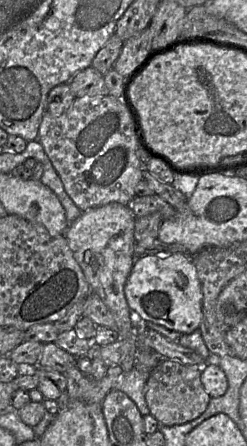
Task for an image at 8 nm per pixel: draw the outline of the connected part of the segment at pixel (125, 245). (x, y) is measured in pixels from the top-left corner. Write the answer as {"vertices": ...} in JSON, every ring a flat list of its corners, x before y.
{"vertices":[[112,202,83,211,79,218,68,225,65,237,73,256,81,267,90,286,111,311,118,332,118,340,134,339,136,331,130,319,124,287,134,264,136,216,129,205]]}

